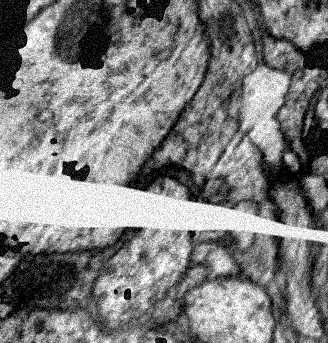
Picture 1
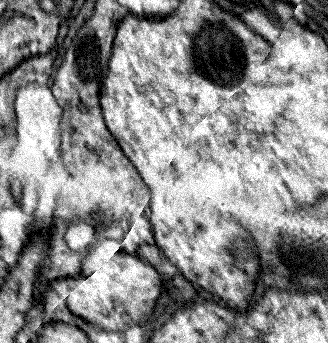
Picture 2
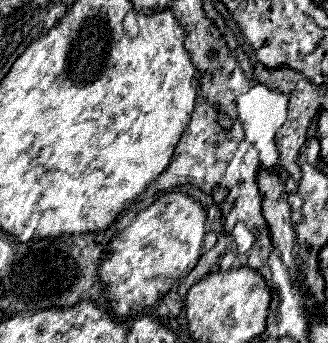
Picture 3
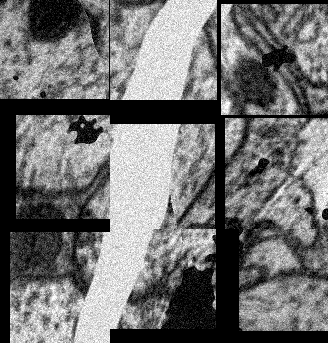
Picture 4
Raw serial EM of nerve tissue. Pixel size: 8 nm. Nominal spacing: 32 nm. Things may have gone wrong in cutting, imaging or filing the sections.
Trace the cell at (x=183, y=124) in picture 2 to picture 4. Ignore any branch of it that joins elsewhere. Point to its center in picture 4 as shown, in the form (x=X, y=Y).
(x=48, y=73)

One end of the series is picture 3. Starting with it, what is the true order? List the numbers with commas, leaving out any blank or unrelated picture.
3, 1, 4, 2

